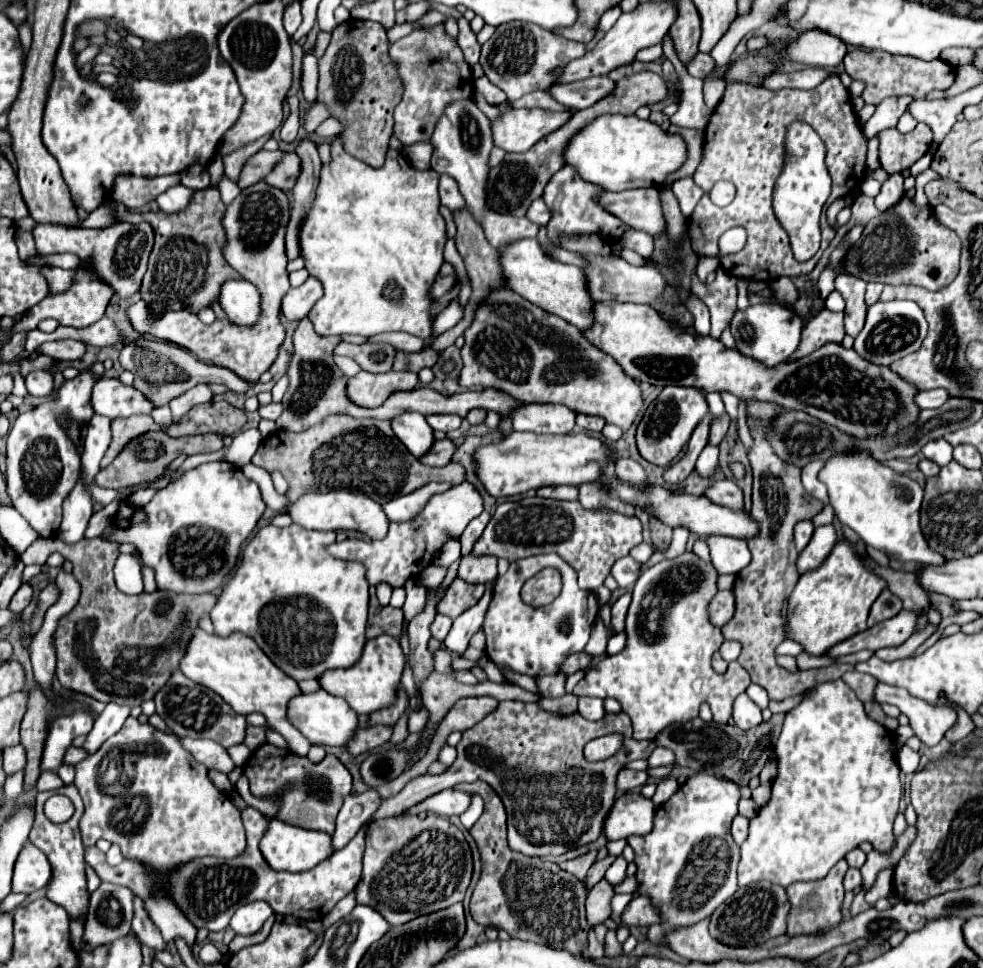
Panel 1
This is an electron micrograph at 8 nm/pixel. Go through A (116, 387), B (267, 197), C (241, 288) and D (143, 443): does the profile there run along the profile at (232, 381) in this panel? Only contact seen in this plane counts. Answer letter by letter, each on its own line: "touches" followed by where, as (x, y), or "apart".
A: touches (144, 394)
B: touches (175, 345)
C: apart
D: apart

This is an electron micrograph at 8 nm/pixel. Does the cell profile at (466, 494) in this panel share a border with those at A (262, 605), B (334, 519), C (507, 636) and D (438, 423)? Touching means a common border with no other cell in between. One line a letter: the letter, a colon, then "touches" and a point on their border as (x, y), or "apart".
A: touches (349, 560)
B: touches (373, 538)
C: apart
D: apart

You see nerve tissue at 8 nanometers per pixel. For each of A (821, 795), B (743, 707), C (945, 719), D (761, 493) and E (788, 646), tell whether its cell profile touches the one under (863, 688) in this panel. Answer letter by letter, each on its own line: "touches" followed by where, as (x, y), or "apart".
A: touches (853, 691)
B: apart
C: touches (873, 692)
D: touches (847, 672)
E: apart

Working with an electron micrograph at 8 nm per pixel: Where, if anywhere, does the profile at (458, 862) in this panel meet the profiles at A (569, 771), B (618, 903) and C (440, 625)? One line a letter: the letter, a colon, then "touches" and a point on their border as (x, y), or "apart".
A: touches (385, 818)
B: apart
C: apart

